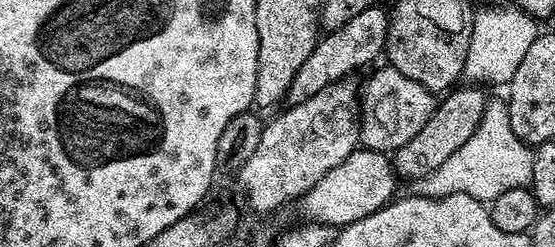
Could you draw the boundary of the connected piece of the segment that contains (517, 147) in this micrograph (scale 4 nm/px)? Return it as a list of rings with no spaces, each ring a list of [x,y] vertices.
[[[491,98],[469,142],[465,142],[461,150],[453,150],[453,155],[445,158],[445,162],[441,162],[433,174],[425,174],[425,178],[410,181],[409,192],[413,196],[428,196],[434,200],[449,194],[469,194],[478,200],[490,202],[497,198],[497,194],[505,194],[505,190],[530,185],[533,158],[533,151],[528,144],[513,134],[506,103],[502,99]]]

